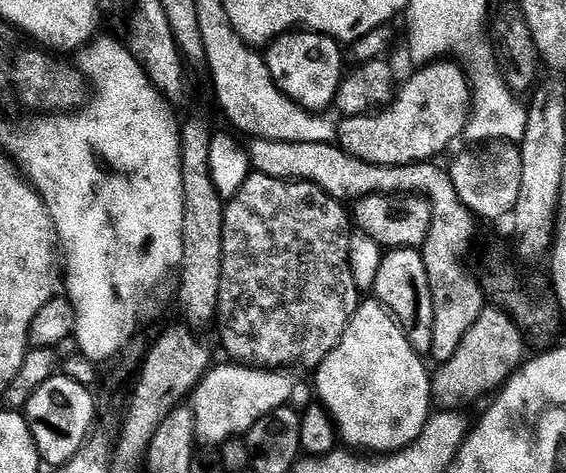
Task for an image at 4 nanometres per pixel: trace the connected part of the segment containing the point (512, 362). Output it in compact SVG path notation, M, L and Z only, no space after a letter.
M495 306L484 307L478 322L466 330L458 350L454 350L450 359L439 365L437 372L435 369L432 376L435 403L444 410L460 410L463 404L472 404L482 399L487 392L495 393L521 367L525 359L524 346L524 330L511 320L510 314Z

